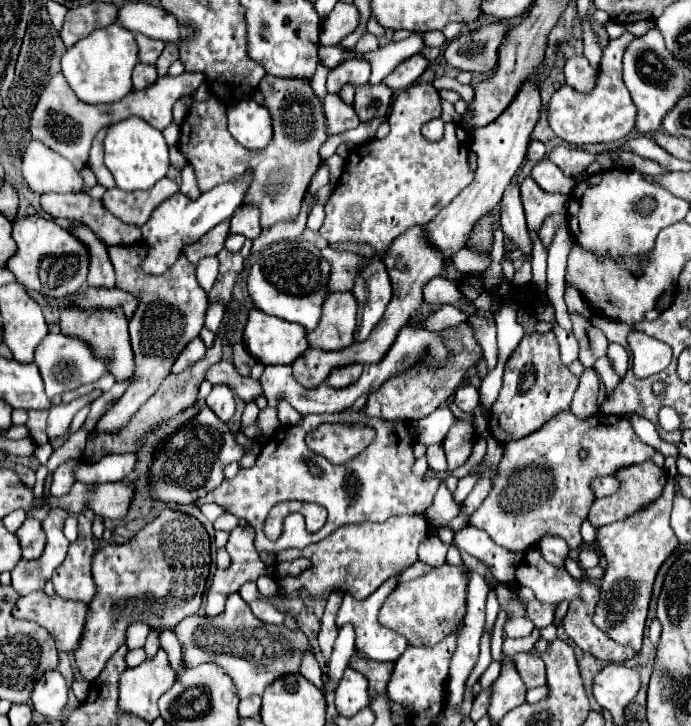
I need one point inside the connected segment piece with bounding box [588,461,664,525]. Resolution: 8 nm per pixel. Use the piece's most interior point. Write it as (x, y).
(641, 484)

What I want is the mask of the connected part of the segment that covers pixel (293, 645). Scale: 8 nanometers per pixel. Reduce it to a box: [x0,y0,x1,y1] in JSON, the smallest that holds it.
[172,593,310,699]

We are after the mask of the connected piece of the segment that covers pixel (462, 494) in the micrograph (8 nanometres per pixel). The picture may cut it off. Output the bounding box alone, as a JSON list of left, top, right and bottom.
[454,471,480,505]

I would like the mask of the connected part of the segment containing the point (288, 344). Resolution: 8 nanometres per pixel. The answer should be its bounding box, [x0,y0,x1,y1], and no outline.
[242,307,308,365]

